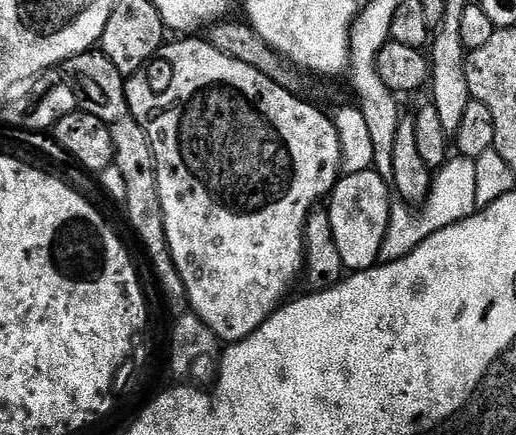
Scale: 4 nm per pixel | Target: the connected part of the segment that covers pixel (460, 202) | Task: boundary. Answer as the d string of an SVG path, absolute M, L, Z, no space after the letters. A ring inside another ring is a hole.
M456 155L450 161L451 180L447 180L443 184L443 188L439 186L432 187L431 192L427 195L424 212L415 213L416 209L406 202L395 202L391 205L391 217L389 218L389 230L385 234L385 242L381 246L380 261L384 264L389 262L397 262L401 258L405 258L405 254L409 254L421 242L425 242L425 238L432 236L437 230L441 230L445 226L453 226L457 222L461 222L465 218L469 218L479 208L477 202L477 170L475 169L474 159L466 156Z

